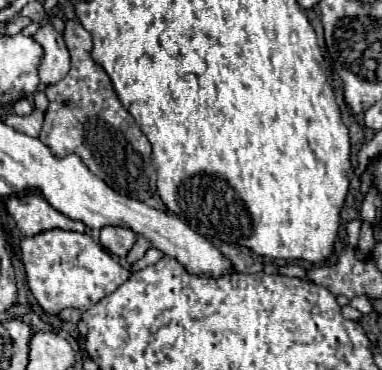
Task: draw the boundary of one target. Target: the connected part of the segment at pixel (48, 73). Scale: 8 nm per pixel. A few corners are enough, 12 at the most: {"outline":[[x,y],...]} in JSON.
{"outline":[[46,18],[32,38],[44,56],[42,84],[62,80],[70,68],[68,48]]}

